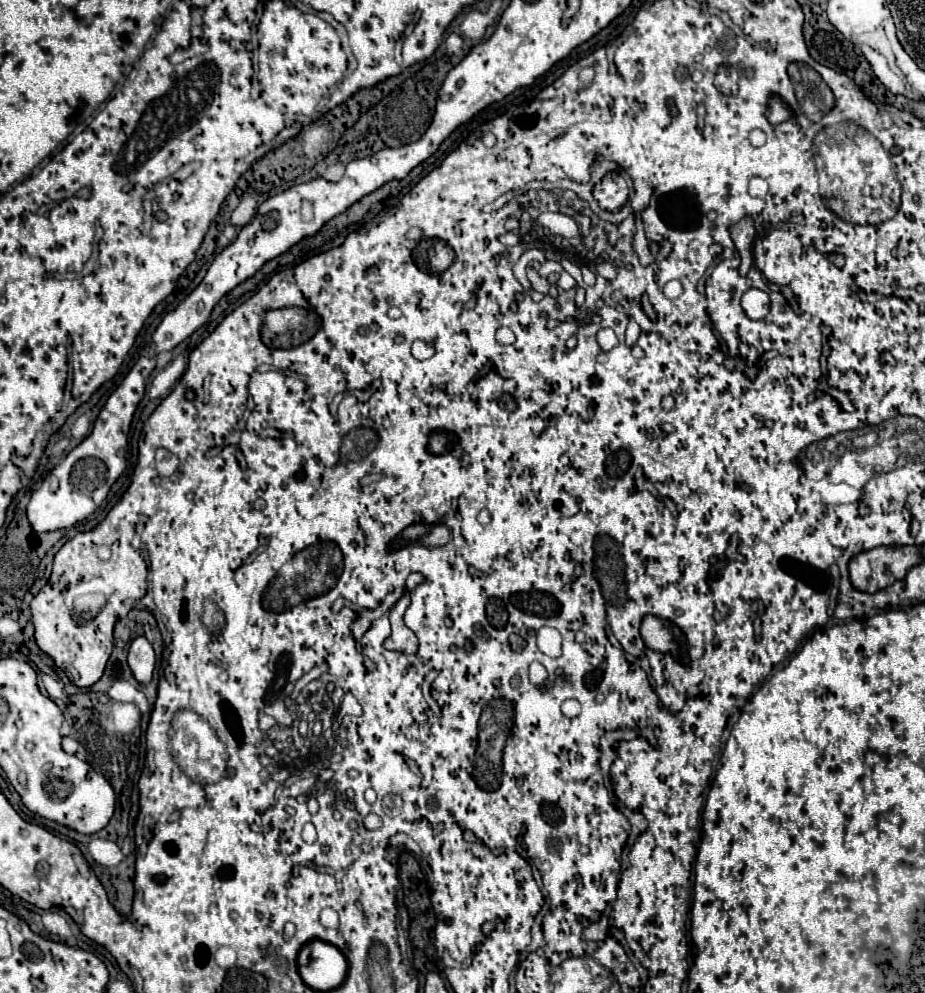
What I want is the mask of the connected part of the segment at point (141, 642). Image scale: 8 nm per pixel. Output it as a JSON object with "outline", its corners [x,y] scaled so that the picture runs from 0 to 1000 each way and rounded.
{"outline":[[[149,640],[147,645],[143,645],[141,655],[138,655],[138,671],[145,683],[149,687],[162,687],[166,669],[169,669],[169,663],[166,663],[166,655],[162,647],[156,640]]]}

